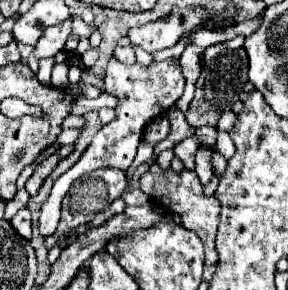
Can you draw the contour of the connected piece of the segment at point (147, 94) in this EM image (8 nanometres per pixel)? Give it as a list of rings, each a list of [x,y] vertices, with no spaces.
[[[113,57],[109,61],[109,69],[103,81],[105,81],[105,91],[119,99],[119,105],[115,109],[117,117],[97,131],[97,135],[93,137],[93,143],[85,149],[81,159],[55,181],[49,193],[49,199],[45,199],[39,211],[39,233],[43,237],[49,237],[55,233],[61,219],[61,199],[67,195],[73,181],[101,167],[115,167],[115,169],[127,171],[131,161],[135,159],[145,123],[149,123],[149,119],[155,119],[157,115],[165,115],[169,107],[183,95],[183,87],[185,87],[185,77],[181,75],[181,69],[179,69],[179,59],[167,59],[161,63],[153,63],[151,67],[143,67],[139,63],[123,65]]]

